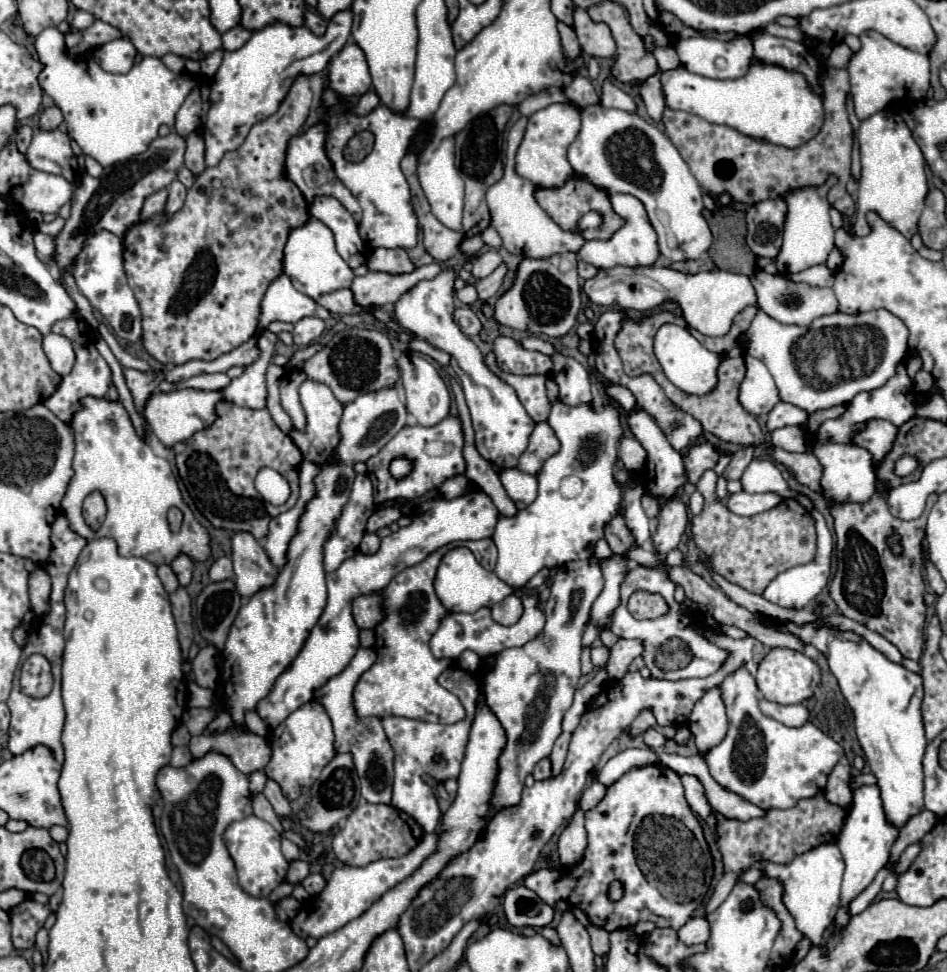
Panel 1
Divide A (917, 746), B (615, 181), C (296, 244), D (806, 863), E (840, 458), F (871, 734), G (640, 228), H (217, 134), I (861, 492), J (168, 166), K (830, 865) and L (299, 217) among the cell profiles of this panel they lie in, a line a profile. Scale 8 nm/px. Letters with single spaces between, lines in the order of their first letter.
A F
B
C
D K
E I
G
H
J
L

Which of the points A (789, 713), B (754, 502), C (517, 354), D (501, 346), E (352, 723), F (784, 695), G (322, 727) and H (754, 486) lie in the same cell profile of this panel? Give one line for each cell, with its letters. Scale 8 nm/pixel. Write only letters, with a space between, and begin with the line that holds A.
A
B
C D
E
F
G
H

